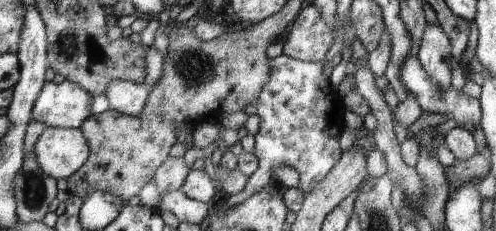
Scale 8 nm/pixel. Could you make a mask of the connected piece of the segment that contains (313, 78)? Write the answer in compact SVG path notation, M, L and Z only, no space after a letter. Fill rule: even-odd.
M283 53L270 61L272 74L257 99L260 125L254 136L253 154L257 157L258 169L248 177L248 184L241 192L227 197L225 211L239 206L252 194L266 187L275 169L280 166L295 168L300 174L299 189L310 192L342 155L339 138L345 126L343 115L347 108L338 89L331 86L329 77L323 72L323 60L308 63Z

